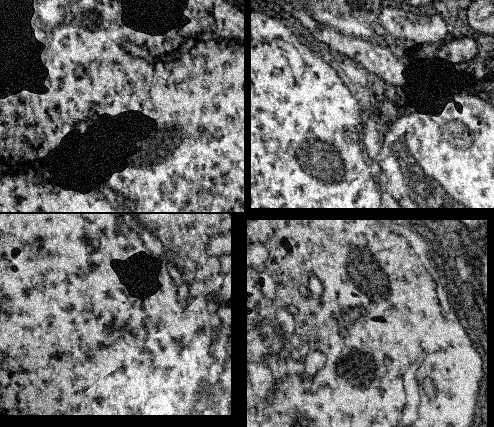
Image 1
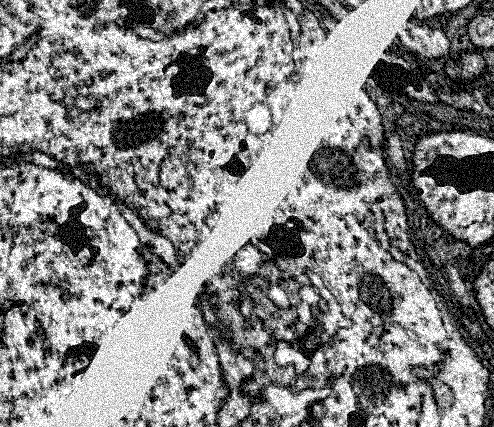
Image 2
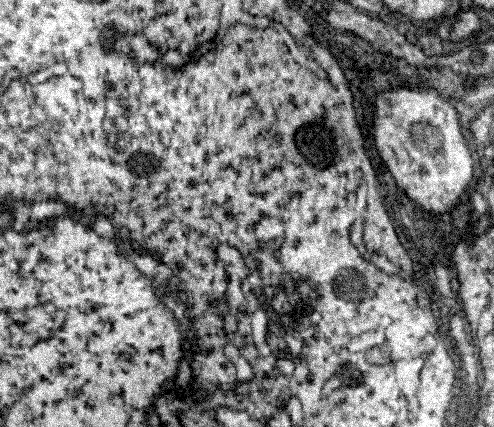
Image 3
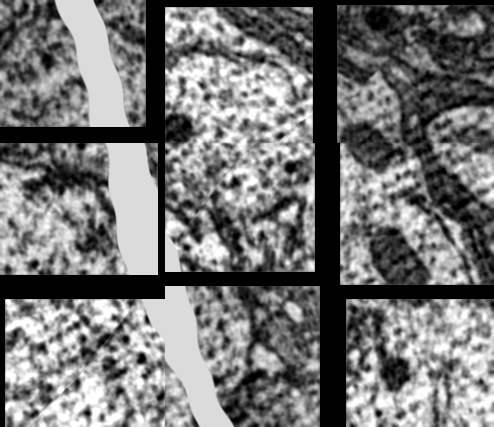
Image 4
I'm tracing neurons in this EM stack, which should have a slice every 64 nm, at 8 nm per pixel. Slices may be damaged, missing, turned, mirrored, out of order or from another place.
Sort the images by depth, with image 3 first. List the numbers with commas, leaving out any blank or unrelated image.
3, 2, 1, 4

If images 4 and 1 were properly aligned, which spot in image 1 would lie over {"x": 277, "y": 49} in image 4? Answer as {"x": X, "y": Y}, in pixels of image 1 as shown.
{"x": 282, "y": 30}

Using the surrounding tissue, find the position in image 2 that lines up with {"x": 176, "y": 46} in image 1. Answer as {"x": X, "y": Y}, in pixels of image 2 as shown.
{"x": 182, "y": 21}

